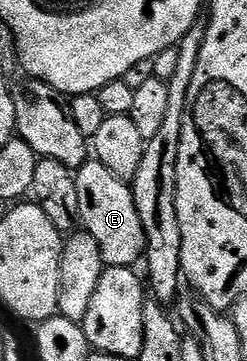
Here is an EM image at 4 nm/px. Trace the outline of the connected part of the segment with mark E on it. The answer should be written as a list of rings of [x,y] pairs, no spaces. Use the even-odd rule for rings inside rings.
[[[89,160],[84,166],[74,171],[77,184],[77,208],[79,209],[79,221],[82,229],[97,240],[97,248],[101,248],[101,256],[107,266],[136,265],[135,261],[142,259],[147,253],[147,241],[145,240],[145,228],[141,228],[141,216],[137,216],[137,204],[135,203],[135,191],[126,182],[122,182],[105,164]]]

